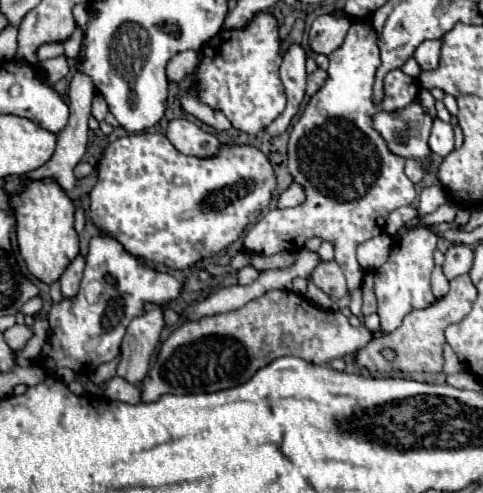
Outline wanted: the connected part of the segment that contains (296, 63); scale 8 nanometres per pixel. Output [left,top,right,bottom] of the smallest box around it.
[267,45,307,135]

